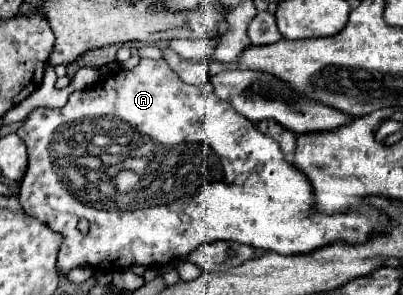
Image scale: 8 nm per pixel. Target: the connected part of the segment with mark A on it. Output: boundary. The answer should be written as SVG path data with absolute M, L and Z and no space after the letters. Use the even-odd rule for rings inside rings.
M142 59L134 69L118 69L118 71L110 71L108 77L102 77L96 85L88 87L88 89L80 89L80 91L72 91L68 97L68 103L60 109L48 109L48 107L38 107L34 109L20 125L20 129L16 131L16 135L26 143L28 147L28 169L24 173L22 185L20 185L20 193L18 199L24 207L24 213L32 219L38 219L42 223L46 223L50 229L58 231L64 235L64 243L62 249L58 253L58 261L56 261L56 271L58 275L66 275L70 269L74 267L94 267L94 269L128 269L134 265L144 265L144 267L164 267L176 259L186 257L192 249L196 249L198 245L204 243L212 243L218 239L230 239L230 241L238 241L238 243L246 243L264 251L276 251L282 255L296 255L296 253L308 253L316 247L334 243L334 241L346 241L346 243L364 243L368 239L368 235L382 231L384 225L380 223L380 211L372 209L368 215L364 215L364 207L356 209L356 211L346 211L346 213L338 213L338 215L314 215L312 213L312 205L314 205L314 197L310 191L310 183L308 179L294 169L294 165L290 165L290 161L284 157L284 153L280 151L278 143L272 137L266 137L264 133L260 133L258 129L254 129L254 123L246 117L242 117L240 113L236 113L232 109L232 105L228 101L220 101L216 95L208 95L202 93L198 87L194 85L186 85L182 83L166 65L164 59ZM126 159L148 159L148 171L132 175L122 173L120 169L124 169L124 161ZM86 219L88 221L88 233L82 233L78 229L78 221Z

